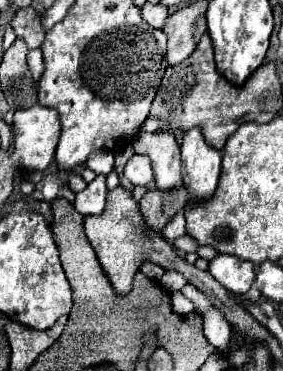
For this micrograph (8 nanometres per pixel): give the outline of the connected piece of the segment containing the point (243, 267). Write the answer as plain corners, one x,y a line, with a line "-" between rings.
218,254
214,260
210,260
208,272
232,294
248,292
256,276
252,262
230,254

